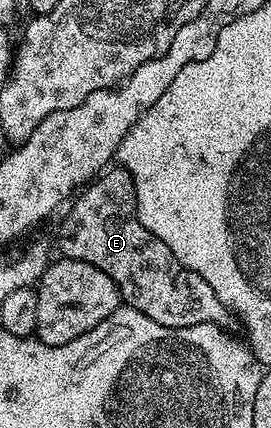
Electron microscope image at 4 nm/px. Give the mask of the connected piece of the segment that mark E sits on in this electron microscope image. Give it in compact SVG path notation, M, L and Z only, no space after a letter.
M109 167L95 177L71 204L72 209L60 224L59 255L98 266L98 270L118 286L120 299L127 307L171 328L211 323L228 326L234 320L233 313L220 301L218 294L210 290L210 282L197 272L182 267L170 246L142 226L136 213L136 184L127 168Z

